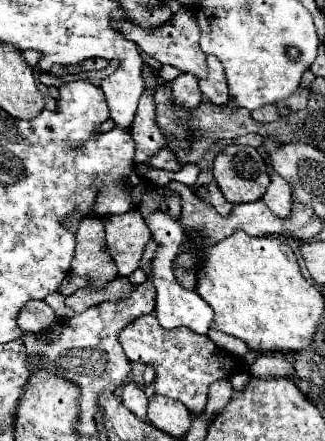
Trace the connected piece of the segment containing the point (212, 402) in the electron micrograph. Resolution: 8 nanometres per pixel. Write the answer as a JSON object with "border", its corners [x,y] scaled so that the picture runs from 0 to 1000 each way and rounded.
{"border":[[[655,864],[655,873],[643,873],[643,909],[631,918],[631,941],[637,941],[643,959],[705,914],[711,887],[717,887],[711,864]]]}

